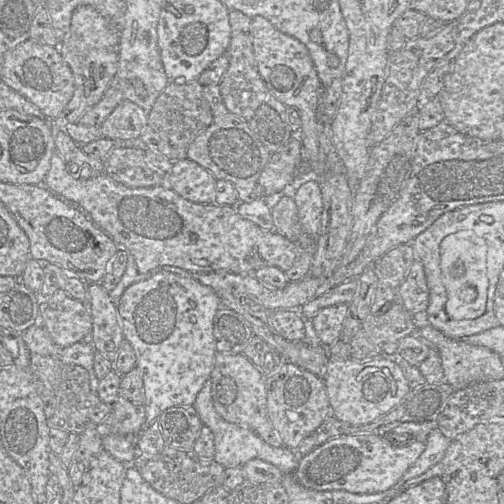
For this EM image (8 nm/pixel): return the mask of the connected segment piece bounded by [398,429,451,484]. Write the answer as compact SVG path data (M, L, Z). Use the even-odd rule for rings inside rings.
M438 429L432 430L426 440L426 448L415 463L402 476L400 484L419 477L437 464L445 455L451 439L444 436Z

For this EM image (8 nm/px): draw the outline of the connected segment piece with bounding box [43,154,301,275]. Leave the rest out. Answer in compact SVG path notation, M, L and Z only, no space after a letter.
M54 154L51 166L43 186L57 197L78 207L111 239L119 249L127 251L134 259L137 270L147 274L163 266L175 266L195 272L229 272L250 274L265 267L276 267L282 271L289 270L298 256L298 247L279 233L261 229L255 223L244 219L236 208L218 206L215 203L194 203L182 198L167 186L132 188L125 186L102 173L91 178L76 178L63 158Z

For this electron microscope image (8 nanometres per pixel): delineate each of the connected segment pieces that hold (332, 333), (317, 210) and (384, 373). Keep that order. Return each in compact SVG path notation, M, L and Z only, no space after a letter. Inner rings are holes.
M348 305L326 307L311 319L306 319L306 338L309 343L331 347L342 332L348 316Z
M309 181L302 184L292 197L297 205L302 228L310 236L317 238L323 215L323 200L319 183Z
M381 356L366 360L330 360L322 377L331 415L352 425L367 425L387 414L411 391L400 364Z

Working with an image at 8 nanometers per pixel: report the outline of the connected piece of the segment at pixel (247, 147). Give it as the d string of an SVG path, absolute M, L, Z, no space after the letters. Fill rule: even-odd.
M218 85L202 86L202 90L210 106L213 121L188 146L185 158L208 170L217 180L231 182L236 188L239 201L252 202L265 198L256 198L258 179L277 151L286 146L273 146L254 131L243 118L231 113L224 104Z

